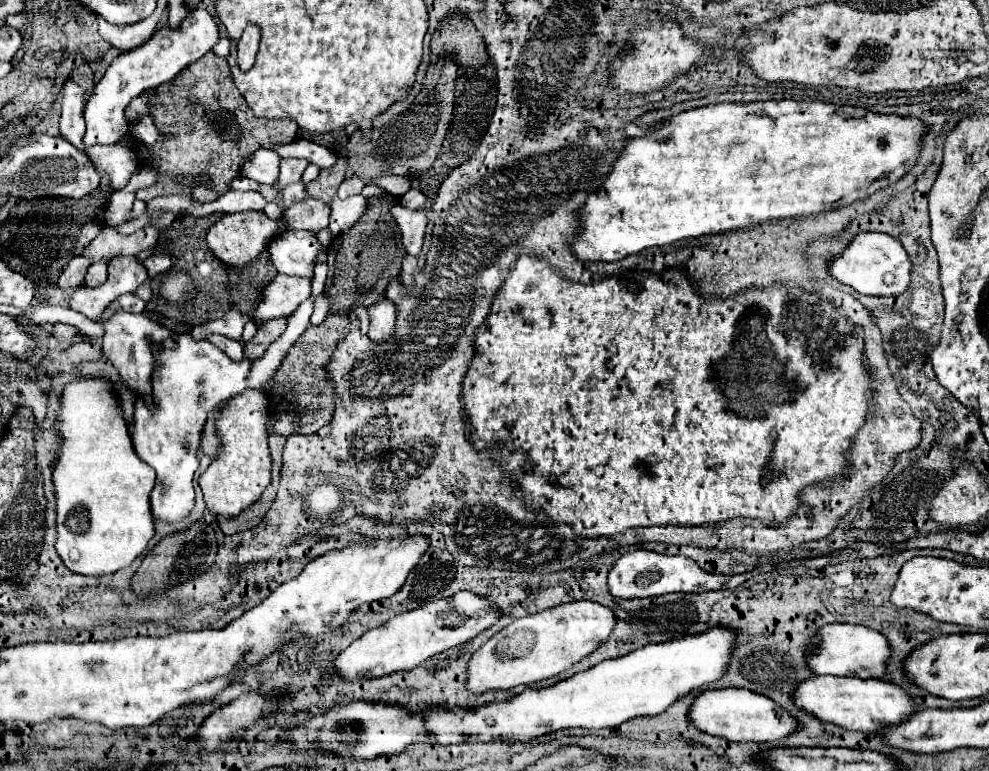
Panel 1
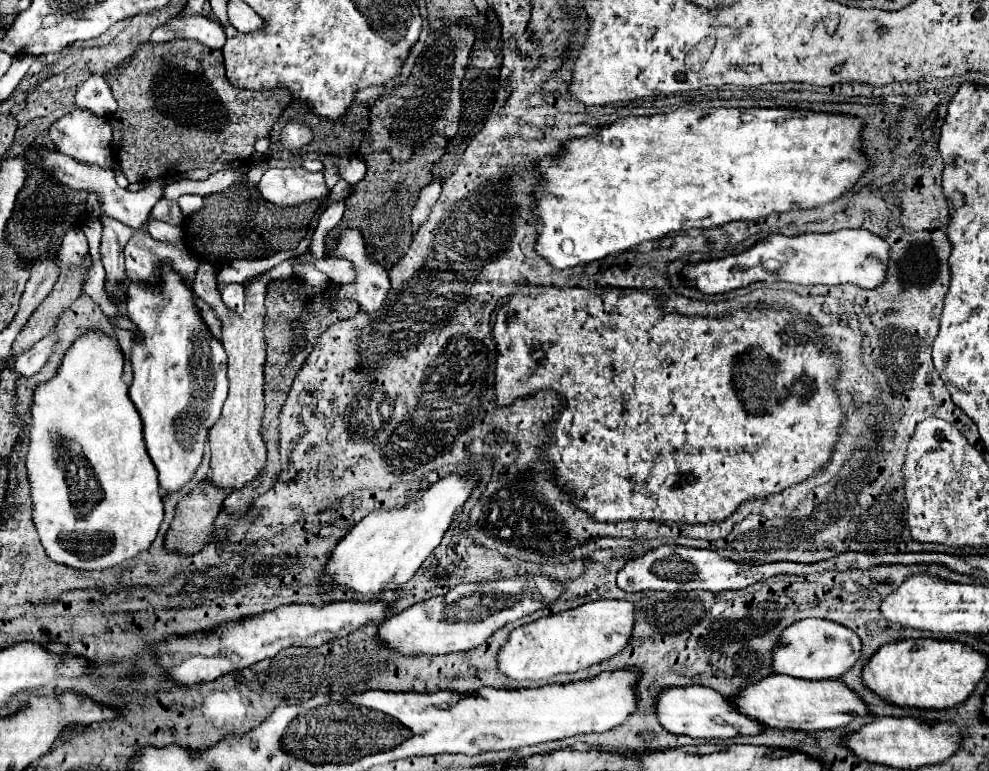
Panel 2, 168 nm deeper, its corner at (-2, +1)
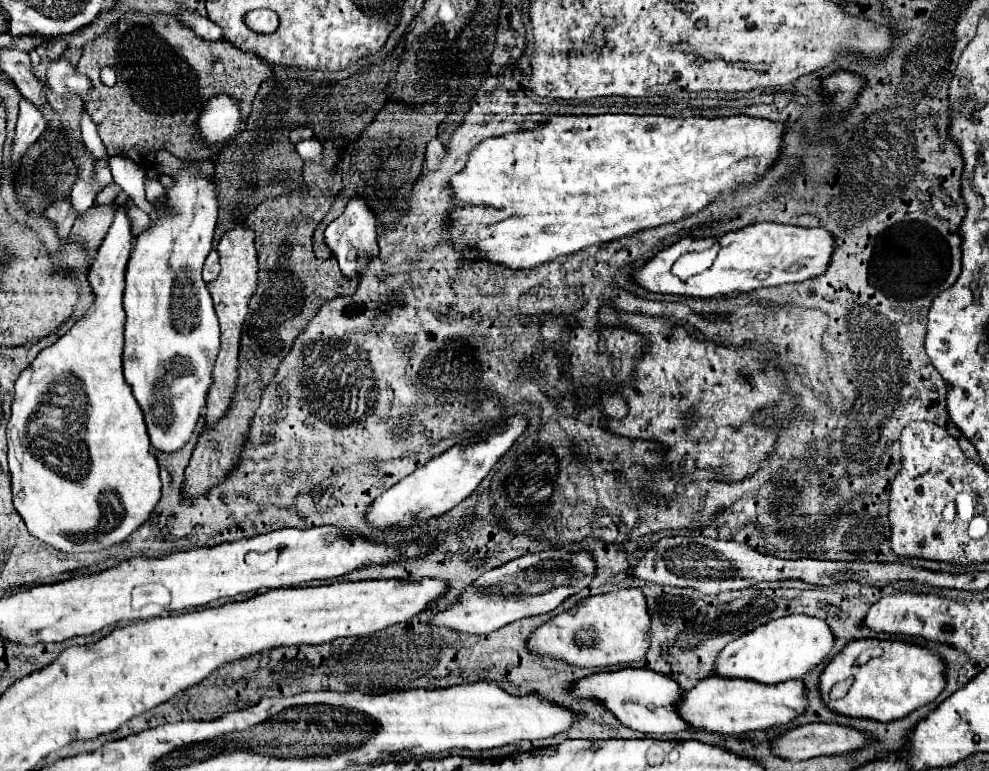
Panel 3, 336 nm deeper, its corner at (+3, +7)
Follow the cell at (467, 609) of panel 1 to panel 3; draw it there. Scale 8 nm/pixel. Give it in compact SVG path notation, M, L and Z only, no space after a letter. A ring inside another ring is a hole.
M550 548L538 554L526 554L482 574L456 606L432 618L432 626L452 628L464 634L490 634L510 622L556 610L566 598L586 588L594 576L596 562L588 550L566 552L562 548Z

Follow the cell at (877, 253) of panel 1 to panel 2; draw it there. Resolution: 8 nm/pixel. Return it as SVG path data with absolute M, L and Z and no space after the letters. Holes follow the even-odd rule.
M839 230L831 234L801 234L801 236L769 236L749 250L725 256L721 260L705 260L689 264L683 270L689 286L705 294L721 294L751 282L795 282L795 284L855 284L861 288L877 288L887 280L891 260L889 244L869 230Z

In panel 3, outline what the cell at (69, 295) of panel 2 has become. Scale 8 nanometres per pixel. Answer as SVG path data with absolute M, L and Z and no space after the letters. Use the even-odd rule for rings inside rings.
M94 204L90 206L72 226L74 236L80 236L84 240L84 246L88 248L86 260L92 262L96 256L96 250L100 248L112 220L114 220L116 204Z

